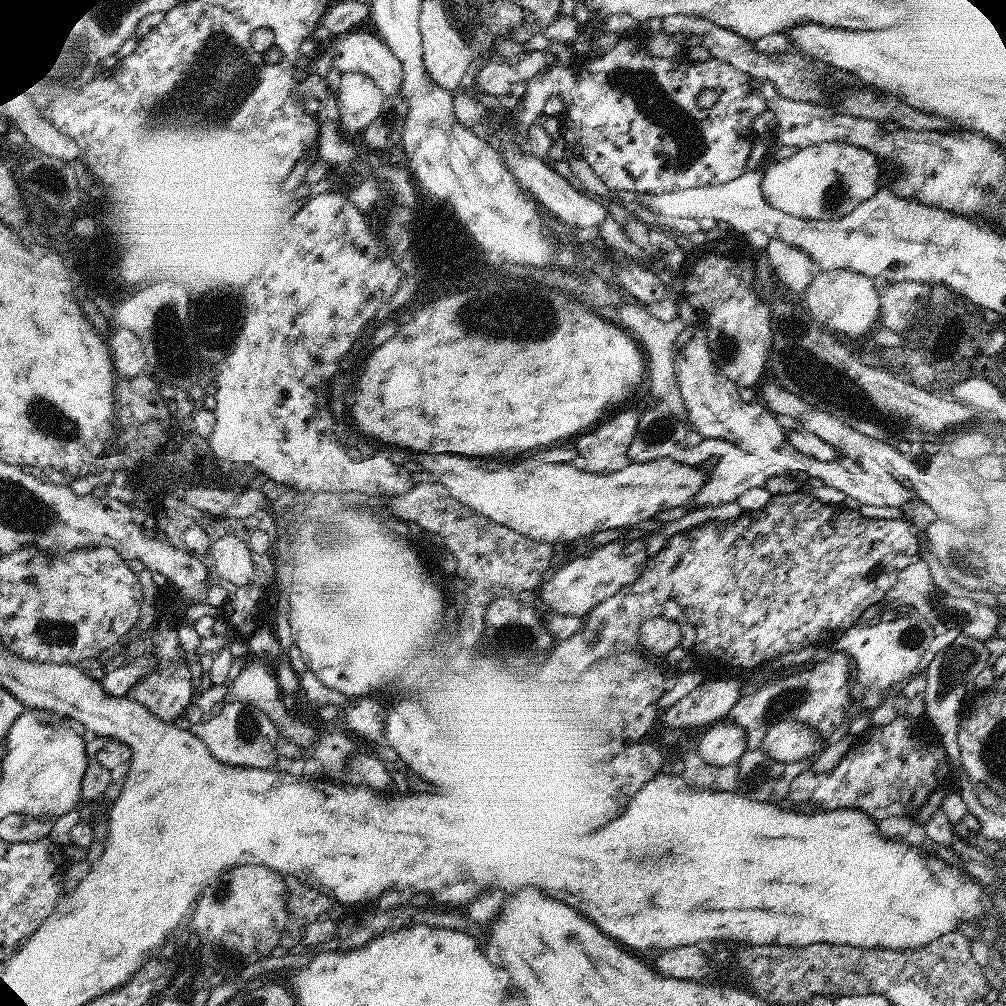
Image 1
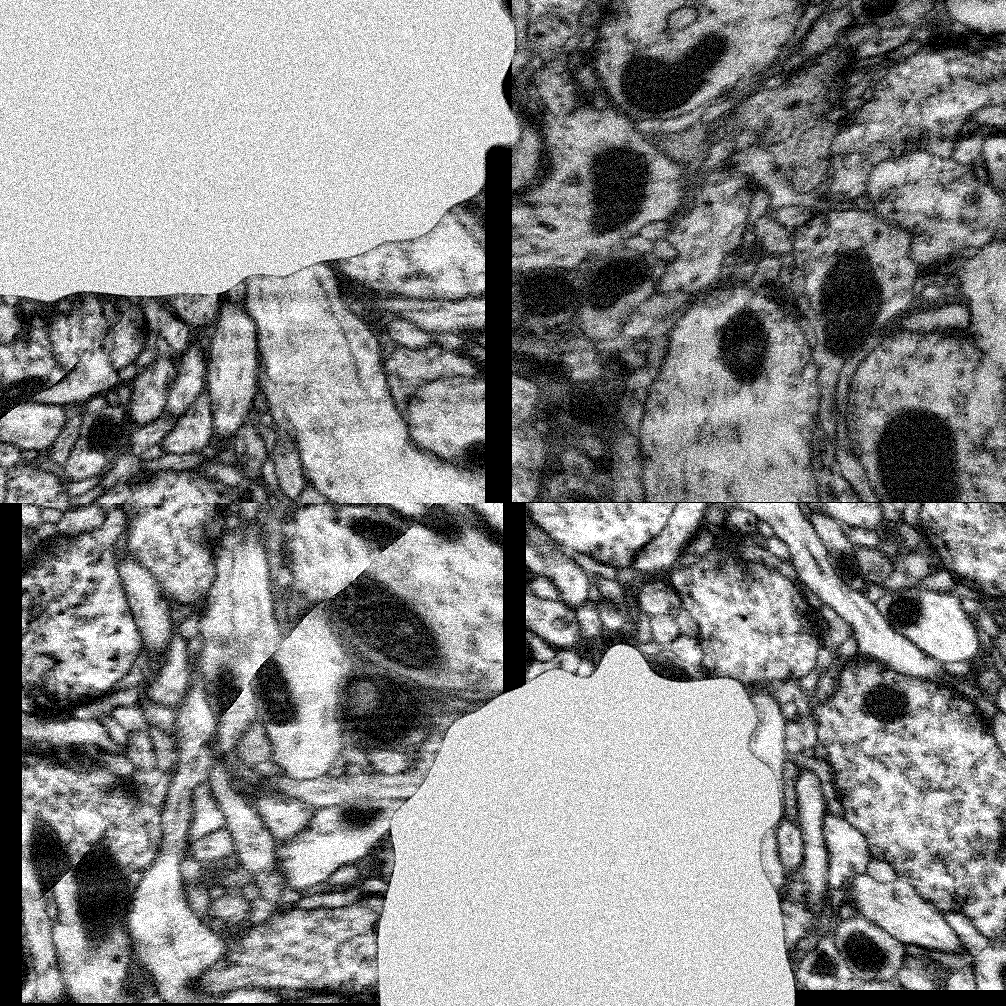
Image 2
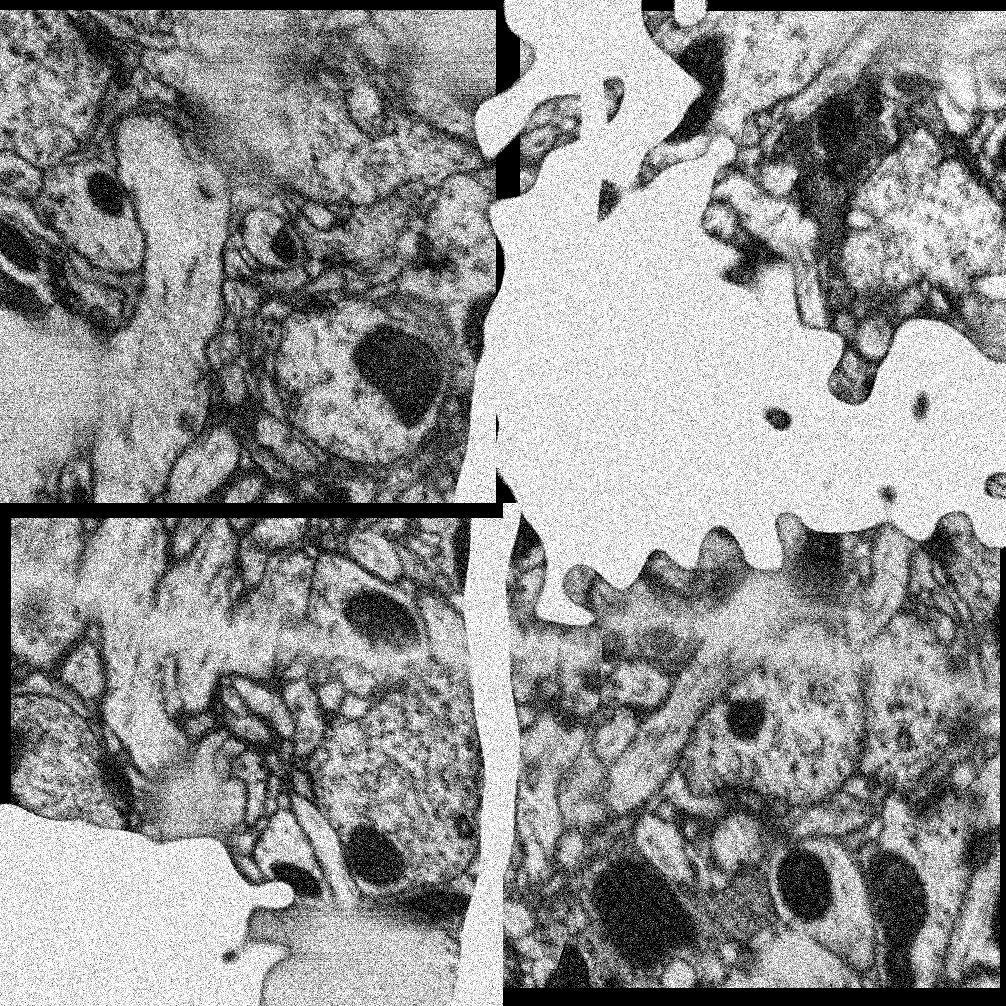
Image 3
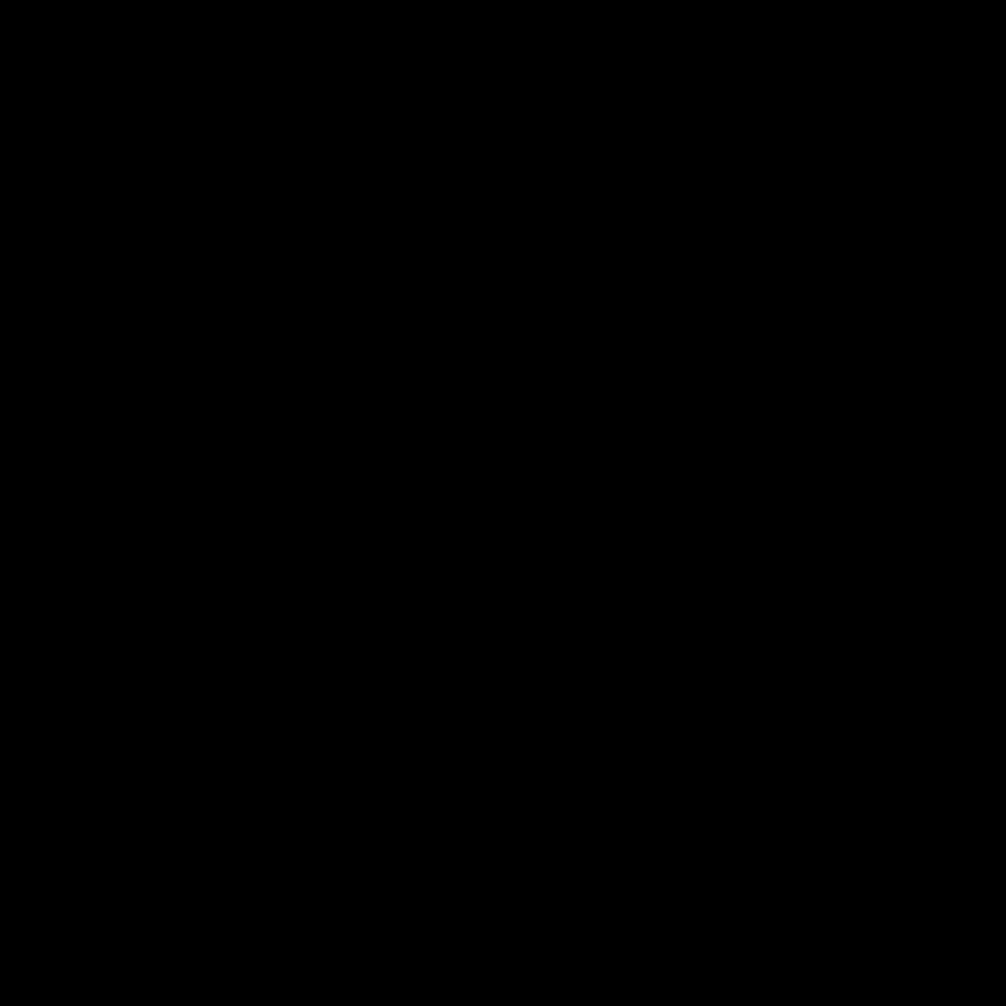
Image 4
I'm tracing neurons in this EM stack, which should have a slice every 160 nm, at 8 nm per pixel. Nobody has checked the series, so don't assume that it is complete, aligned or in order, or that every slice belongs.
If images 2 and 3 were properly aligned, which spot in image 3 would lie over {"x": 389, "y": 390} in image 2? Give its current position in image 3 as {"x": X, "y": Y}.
{"x": 127, "y": 287}

